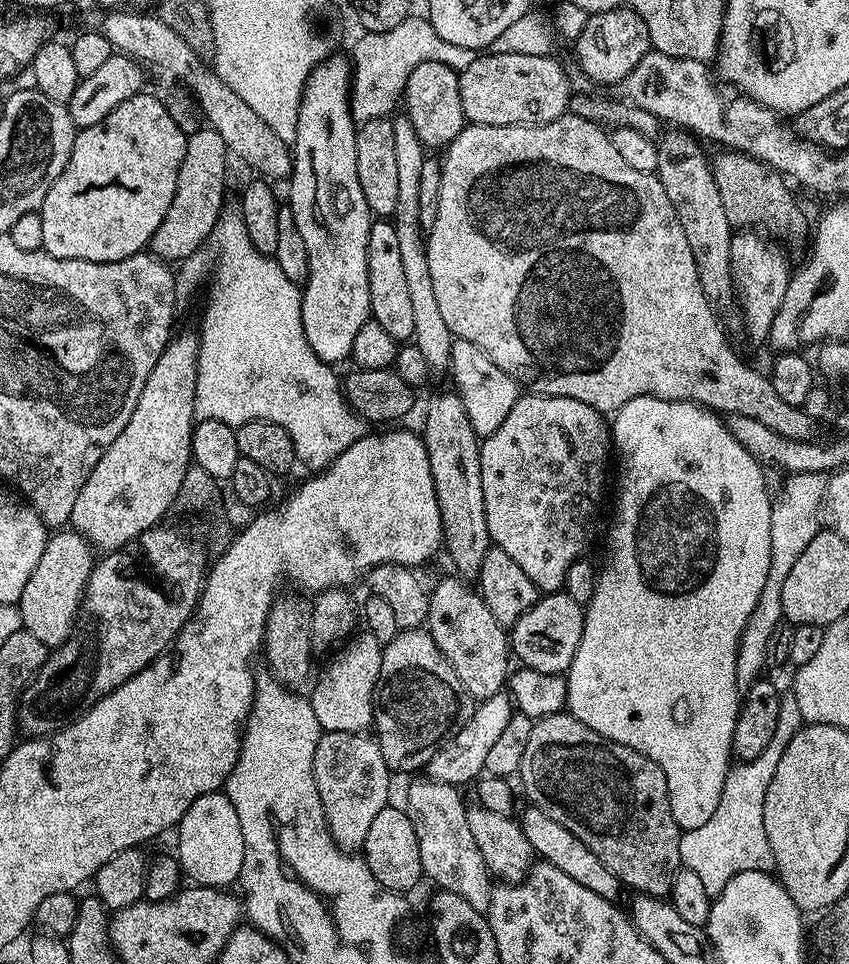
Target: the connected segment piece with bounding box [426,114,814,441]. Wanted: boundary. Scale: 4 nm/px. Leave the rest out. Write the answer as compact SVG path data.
M573 114L562 115L554 122L546 122L545 124L511 124L510 126L468 124L460 131L458 138L454 138L449 142L442 156L440 173L442 174L442 186L438 190L438 214L434 217L434 226L427 229L426 247L428 250L428 261L430 262L430 278L434 282L434 295L438 297L438 306L440 307L442 318L446 322L446 326L450 326L455 339L474 342L474 346L478 346L478 350L486 353L490 358L490 362L494 362L494 366L498 366L498 370L510 374L510 378L516 381L521 389L541 396L578 398L578 402L586 402L586 406L594 406L594 410L598 410L602 414L614 414L622 406L626 406L626 402L630 402L634 398L642 398L643 396L657 396L663 400L688 400L692 404L701 404L703 408L707 408L717 414L723 414L725 417L746 415L747 418L757 419L758 422L768 426L770 430L774 430L788 439L806 441L813 439L812 428L814 428L814 421L804 413L803 407L790 402L782 402L782 398L778 398L778 394L774 394L774 386L771 379L765 373L763 376L758 369L744 364L743 358L732 349L732 344L728 341L728 336L724 333L723 326L716 321L715 314L717 315L717 313L714 311L714 305L706 298L706 294L698 282L698 266L694 266L694 254L690 254L690 242L686 242L686 230L682 230L682 222L678 222L678 214L674 210L674 206L670 206L670 198L666 198L666 190L662 190L662 182L659 175L643 172L642 170L633 170L618 155L618 150L614 150L614 142L611 135L600 124Z

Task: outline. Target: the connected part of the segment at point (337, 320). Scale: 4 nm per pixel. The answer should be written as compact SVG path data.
M339 54L329 56L312 71L306 82L298 110L294 163L286 200L287 207L294 214L298 234L302 234L302 242L306 242L306 254L310 254L310 274L302 286L300 298L302 330L310 350L314 350L316 357L329 366L336 366L339 360L347 361L351 357L354 338L358 338L358 330L362 330L372 311L366 250L374 217L366 198L362 198L362 186L358 186L358 124L352 119L351 112L353 65L345 57L344 60Z

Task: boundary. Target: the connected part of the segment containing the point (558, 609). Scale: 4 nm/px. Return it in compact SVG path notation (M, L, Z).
M563 590L541 595L522 618L510 629L510 652L520 659L525 668L533 668L542 674L567 673L574 654L578 654L578 642L582 642L585 605L574 602L570 594Z

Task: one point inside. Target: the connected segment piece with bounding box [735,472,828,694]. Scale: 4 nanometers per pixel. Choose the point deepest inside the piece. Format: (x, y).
(794, 518)

